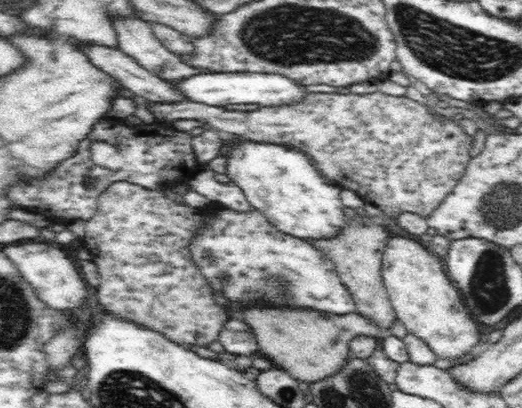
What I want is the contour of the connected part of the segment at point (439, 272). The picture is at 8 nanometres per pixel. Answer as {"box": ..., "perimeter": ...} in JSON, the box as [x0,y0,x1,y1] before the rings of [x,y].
{"box":[382,236,479,360],"perimeter":[[[391,236],[382,257],[382,280],[388,300],[407,331],[426,342],[445,360],[457,360],[479,344],[479,328],[466,306],[461,306],[459,292],[449,282],[445,266],[411,237]]]}

